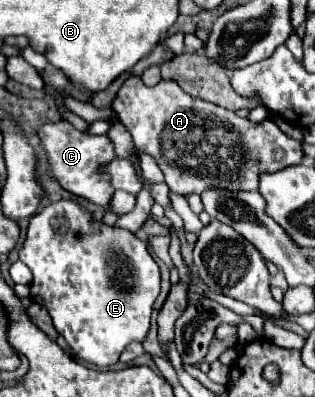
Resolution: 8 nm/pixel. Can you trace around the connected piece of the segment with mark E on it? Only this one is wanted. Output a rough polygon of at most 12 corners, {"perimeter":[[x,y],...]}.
{"perimeter":[[59,200],[31,216],[31,300],[81,360],[147,338],[159,266]]}

